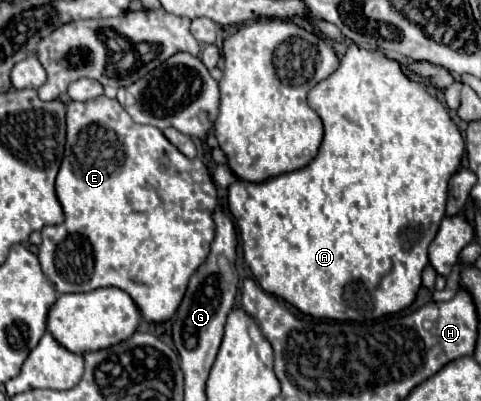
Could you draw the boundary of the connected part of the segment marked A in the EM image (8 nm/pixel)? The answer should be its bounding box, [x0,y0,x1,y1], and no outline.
[226,44,464,322]

